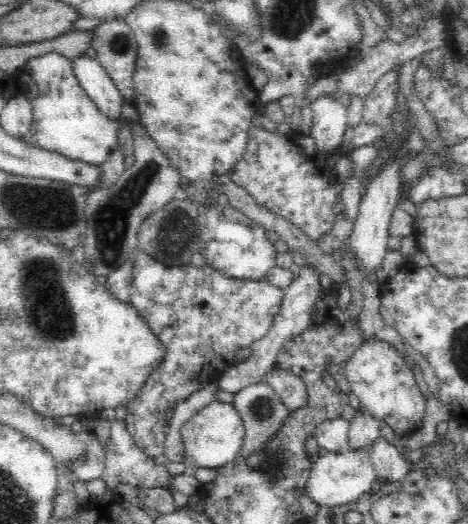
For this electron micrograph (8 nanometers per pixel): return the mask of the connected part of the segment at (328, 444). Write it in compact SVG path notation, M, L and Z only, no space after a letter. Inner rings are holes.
M336 417L322 422L316 427L314 438L318 445L328 452L345 452L351 450L348 437L351 422Z

